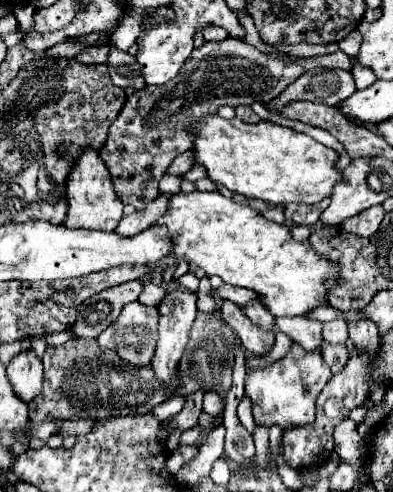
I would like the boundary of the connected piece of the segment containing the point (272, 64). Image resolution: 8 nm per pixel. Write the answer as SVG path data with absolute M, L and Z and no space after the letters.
M224 38L220 42L204 42L200 48L192 50L192 56L188 56L188 60L184 62L184 68L180 68L180 72L166 84L162 86L146 86L138 92L134 92L132 96L128 96L120 116L112 122L110 132L108 132L108 142L104 144L104 148L100 150L100 158L104 160L110 176L112 176L112 184L116 188L116 194L120 200L124 200L124 204L132 204L134 208L144 208L144 204L148 204L150 200L154 200L160 190L158 190L158 182L160 178L166 174L166 168L172 164L172 160L186 152L188 148L194 146L196 134L188 132L190 126L194 126L194 122L202 120L204 116L216 114L220 106L252 106L254 102L268 102L276 96L280 96L280 92L292 84L296 78L300 78L304 72L308 72L310 68L342 68L342 70L352 70L352 60L338 50L336 54L326 54L326 56L318 56L318 58L302 58L302 60L278 60L272 58L260 50L256 50L252 44L244 42L244 40L236 40L236 38Z

